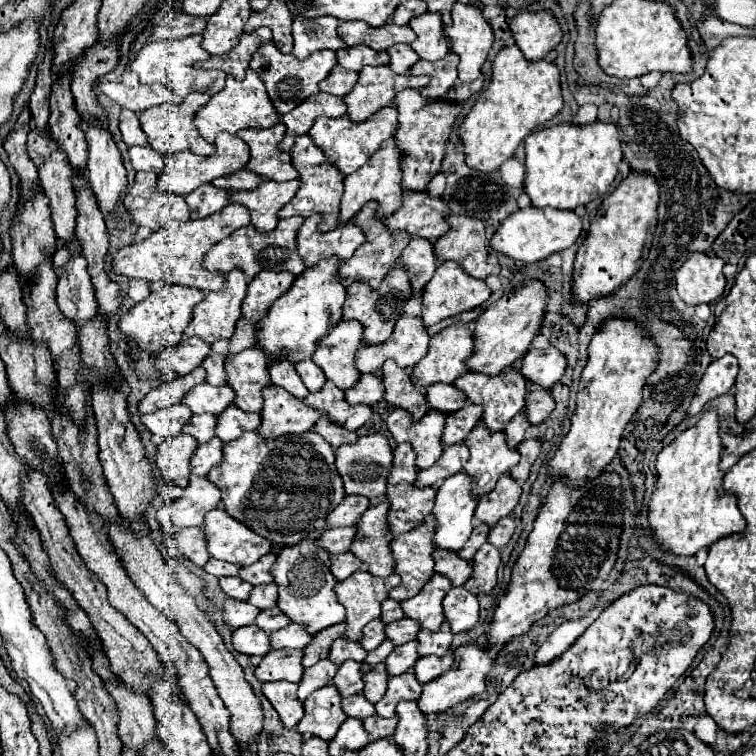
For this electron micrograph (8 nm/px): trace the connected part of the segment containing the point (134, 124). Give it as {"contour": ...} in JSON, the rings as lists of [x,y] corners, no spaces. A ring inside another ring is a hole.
{"contour":[[[123,109],[123,111],[121,111],[119,129],[121,129],[121,133],[123,133],[125,145],[129,145],[129,147],[131,147],[131,145],[147,145],[145,133],[141,133],[137,115],[133,115],[133,111],[129,111],[129,109]]]}

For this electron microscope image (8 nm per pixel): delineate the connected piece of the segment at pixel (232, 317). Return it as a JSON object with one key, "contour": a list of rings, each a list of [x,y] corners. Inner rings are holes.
{"contour":[[[233,269],[225,275],[223,289],[217,293],[207,293],[203,301],[193,307],[193,317],[185,329],[187,337],[199,337],[205,343],[217,339],[229,339],[233,335],[233,325],[241,315],[241,301],[245,299],[247,277]]]}

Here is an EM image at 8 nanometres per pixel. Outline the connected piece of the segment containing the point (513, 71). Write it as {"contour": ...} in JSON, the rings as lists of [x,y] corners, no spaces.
{"contour":[[[513,45],[499,51],[495,61],[491,63],[491,69],[493,75],[489,87],[479,95],[473,109],[457,127],[465,163],[483,175],[491,175],[493,171],[497,171],[503,161],[515,155],[515,149],[531,131],[553,119],[563,107],[559,69],[553,63],[545,59],[529,63]]]}

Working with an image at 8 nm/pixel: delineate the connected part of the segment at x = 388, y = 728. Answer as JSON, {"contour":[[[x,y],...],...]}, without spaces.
{"contour":[[[371,715],[371,717],[367,717],[363,721],[363,727],[369,733],[369,739],[375,741],[375,739],[385,739],[385,737],[391,737],[393,735],[393,721],[397,721],[397,717],[383,719],[383,717]]]}

